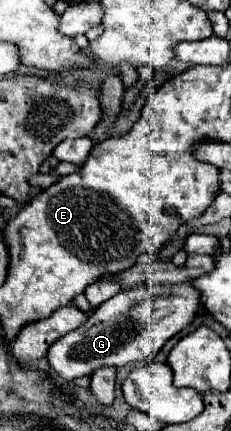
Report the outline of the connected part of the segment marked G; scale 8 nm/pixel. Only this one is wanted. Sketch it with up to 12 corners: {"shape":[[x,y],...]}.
{"shape":[[193,283],[141,285],[51,345],[63,381],[151,361],[193,321]]}

